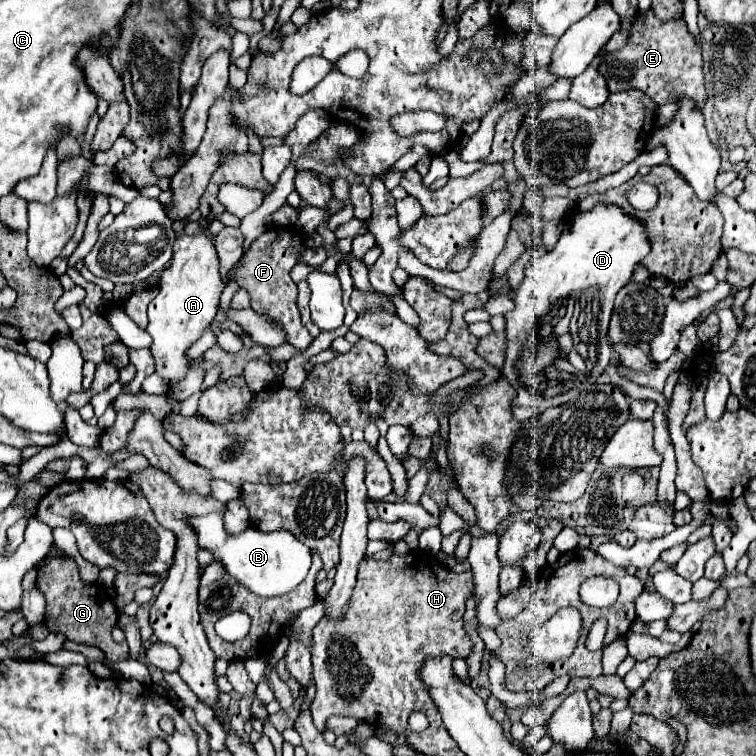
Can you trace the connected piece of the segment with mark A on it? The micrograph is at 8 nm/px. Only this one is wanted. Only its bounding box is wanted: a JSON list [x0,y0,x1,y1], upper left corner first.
[148,221,224,383]

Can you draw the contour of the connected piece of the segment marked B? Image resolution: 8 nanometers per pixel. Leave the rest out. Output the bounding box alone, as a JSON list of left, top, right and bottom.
[188,513,312,597]

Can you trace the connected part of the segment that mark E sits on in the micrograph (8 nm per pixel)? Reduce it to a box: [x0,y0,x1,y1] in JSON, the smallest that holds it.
[598,9,706,107]

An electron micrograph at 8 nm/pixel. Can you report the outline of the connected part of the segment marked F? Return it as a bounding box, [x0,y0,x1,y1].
[234,227,314,351]

